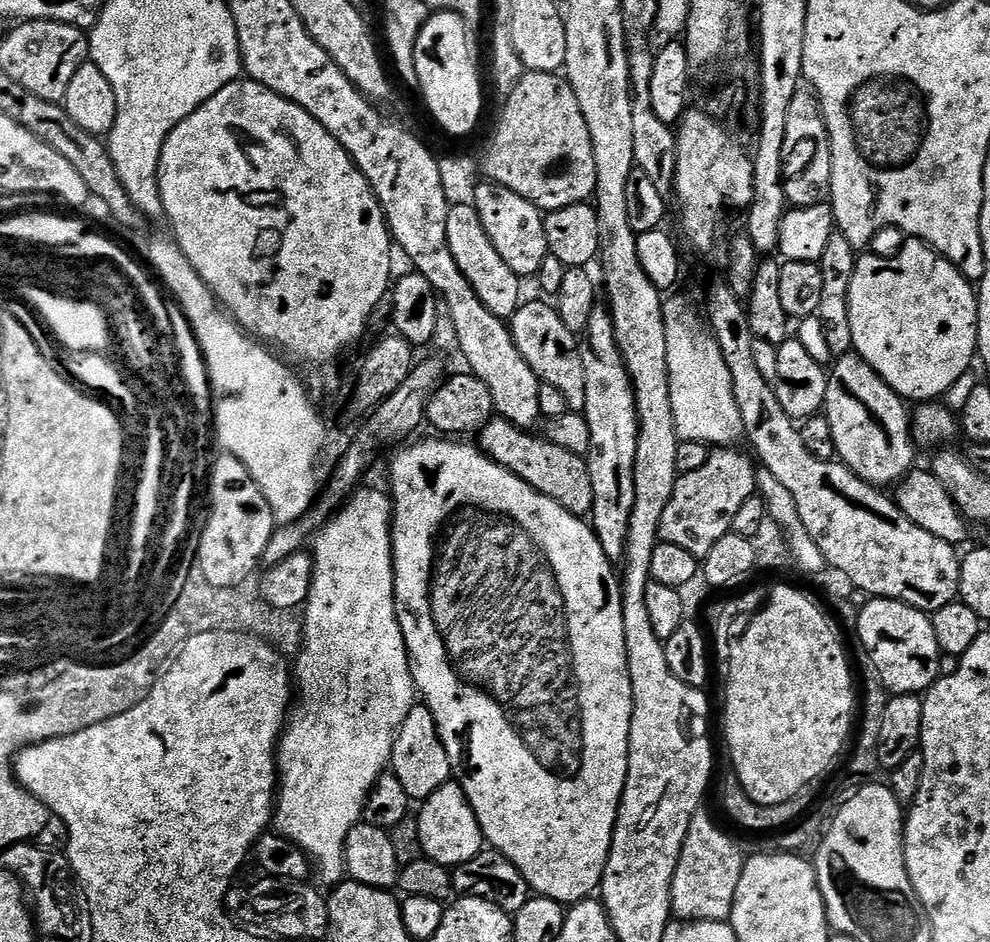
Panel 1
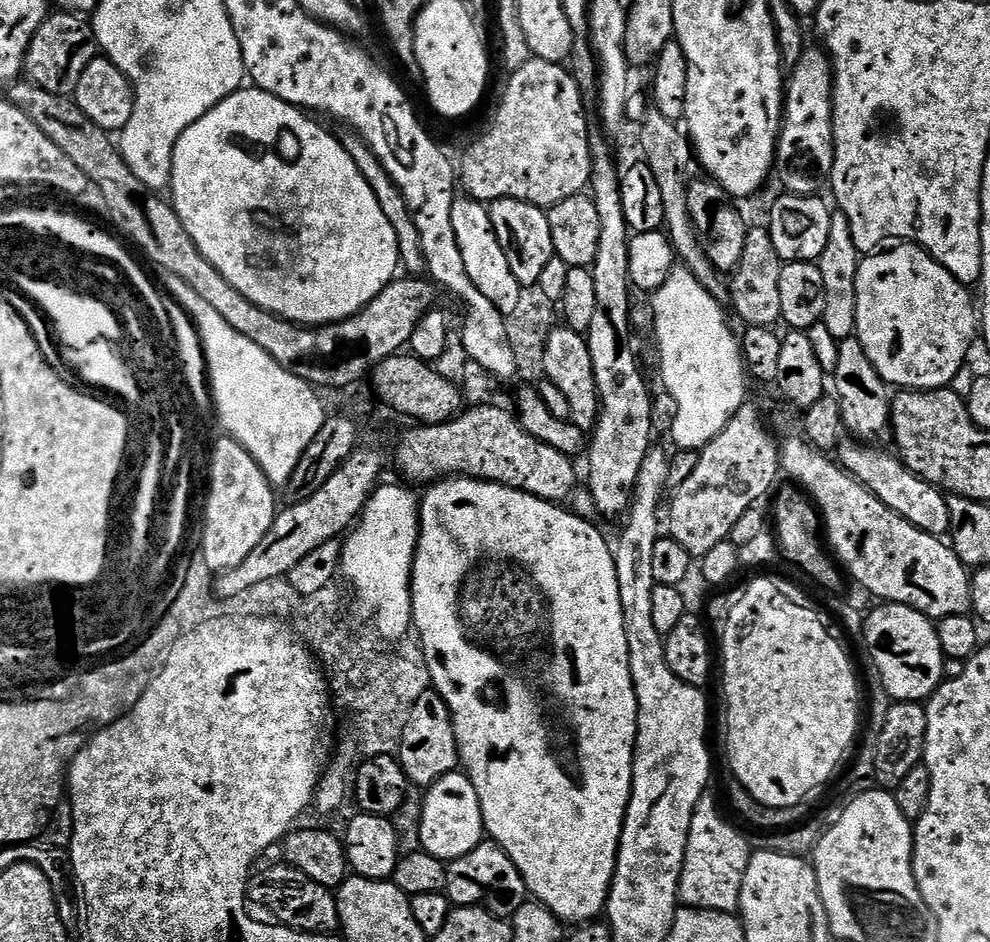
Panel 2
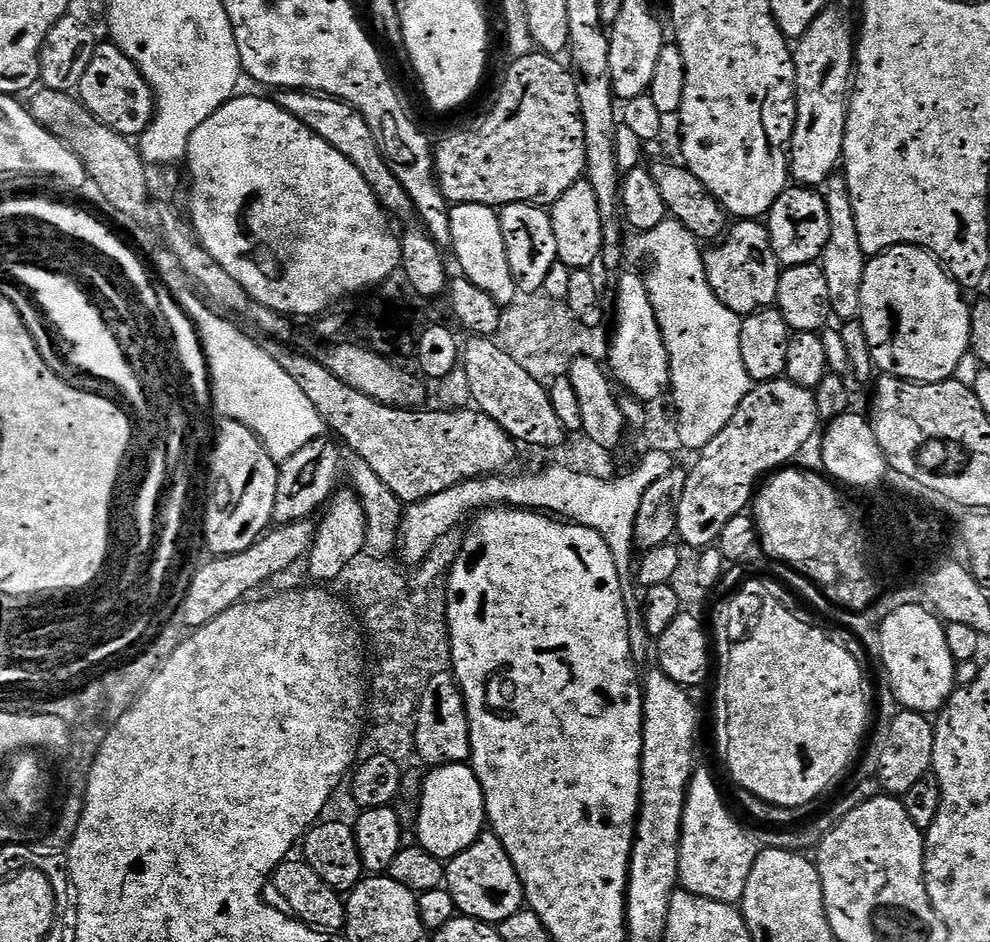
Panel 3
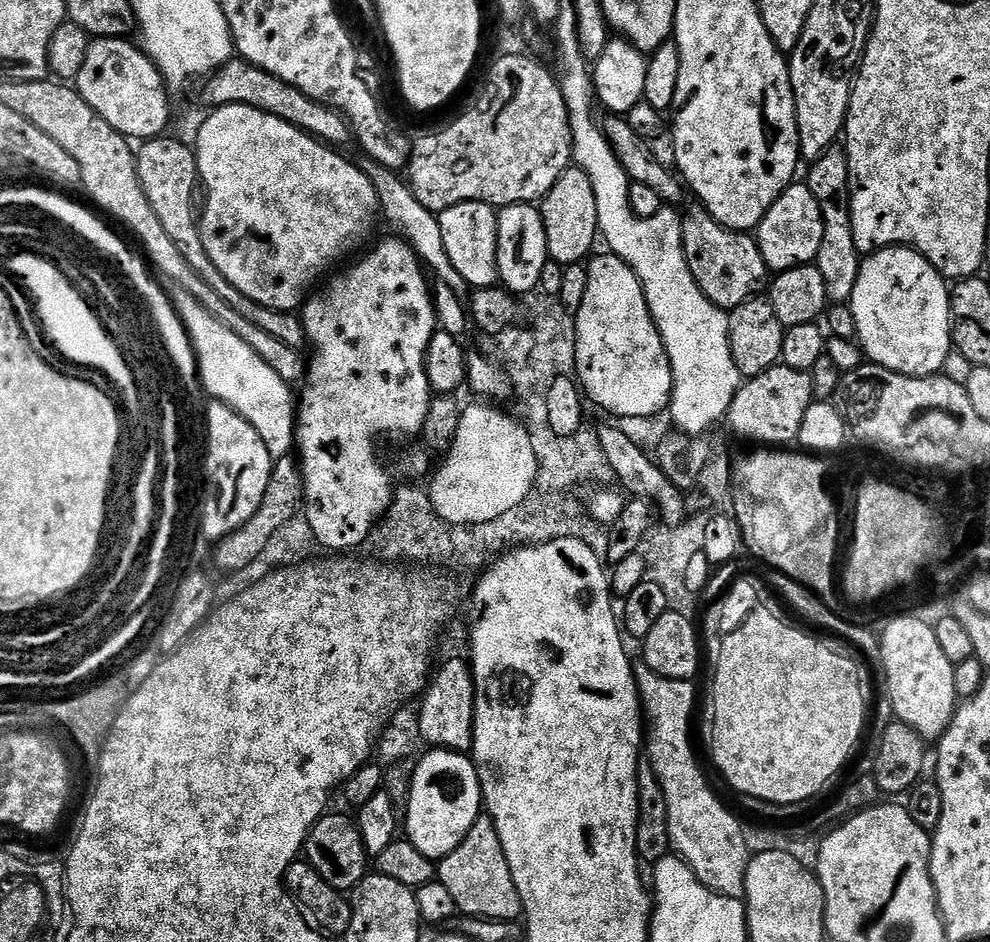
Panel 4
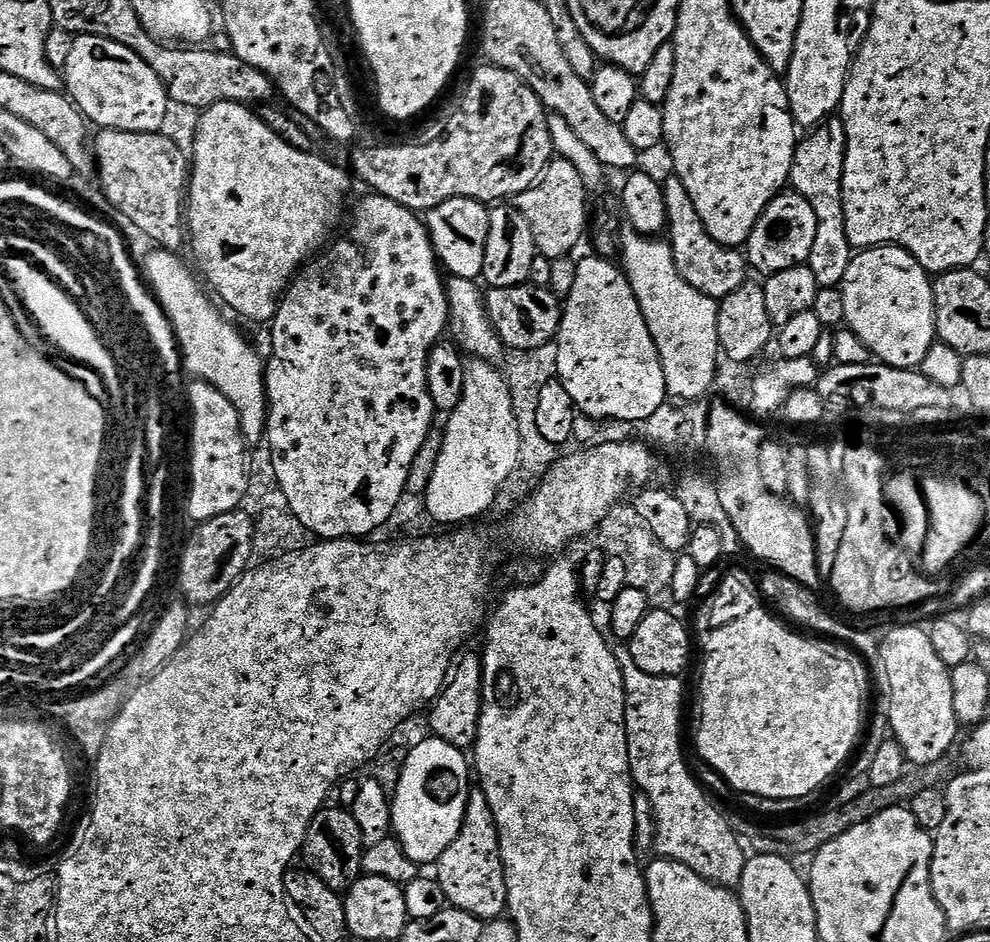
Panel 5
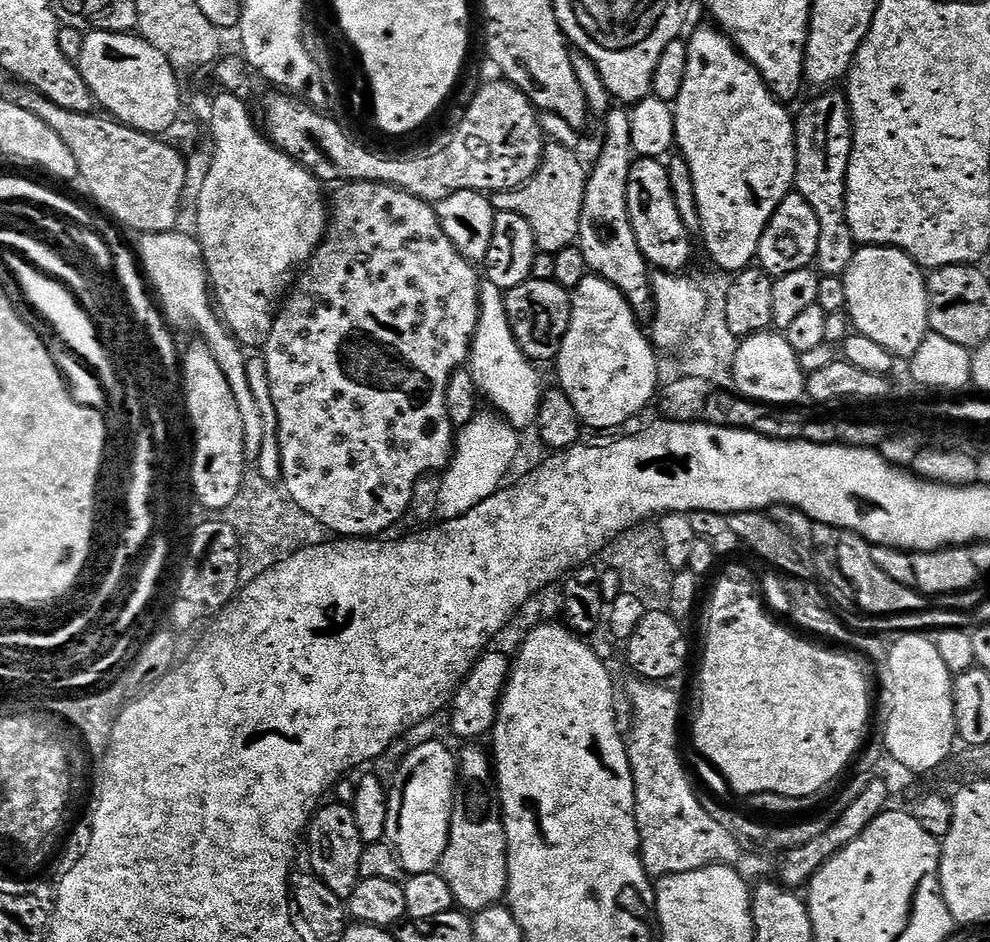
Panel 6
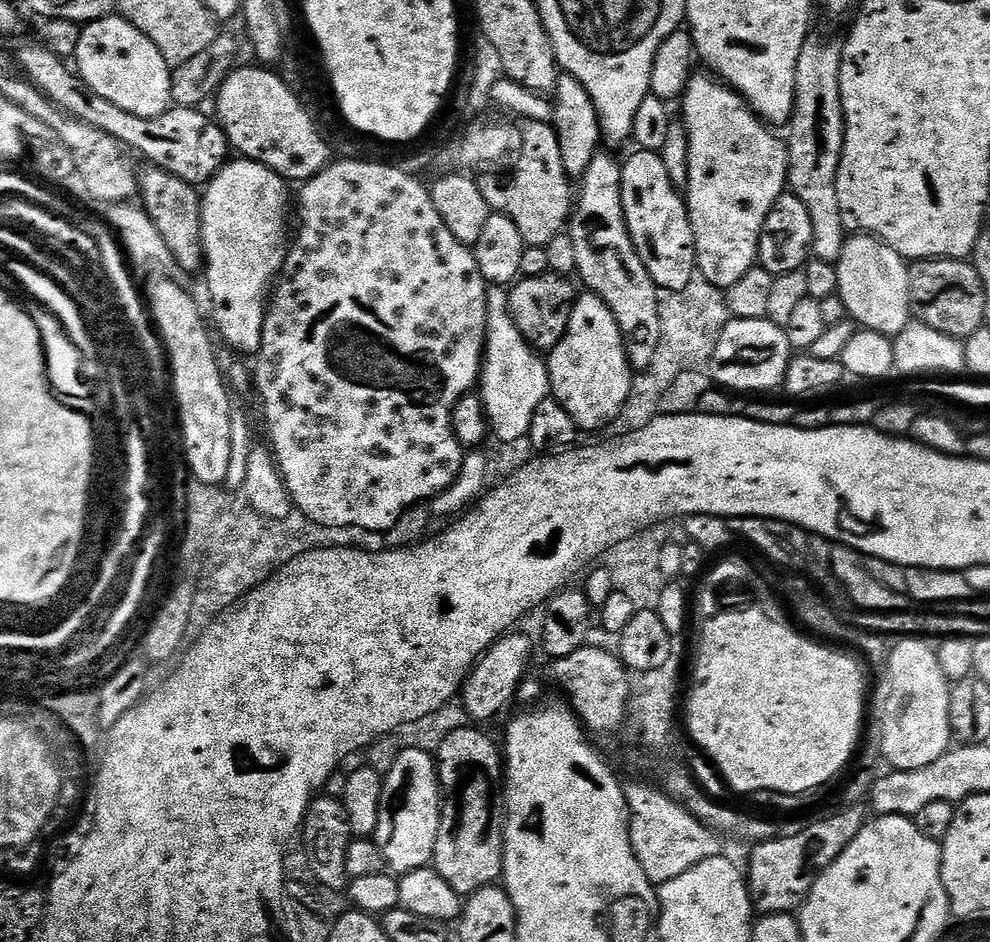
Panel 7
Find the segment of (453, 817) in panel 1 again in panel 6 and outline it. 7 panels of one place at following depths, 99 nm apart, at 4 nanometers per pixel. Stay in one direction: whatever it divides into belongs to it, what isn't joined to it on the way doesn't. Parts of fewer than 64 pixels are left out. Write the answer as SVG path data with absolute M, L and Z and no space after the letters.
M434 740L409 747L396 779L390 784L384 835L398 854L405 873L414 876L437 871L448 845L452 799L456 796L457 757L446 744Z

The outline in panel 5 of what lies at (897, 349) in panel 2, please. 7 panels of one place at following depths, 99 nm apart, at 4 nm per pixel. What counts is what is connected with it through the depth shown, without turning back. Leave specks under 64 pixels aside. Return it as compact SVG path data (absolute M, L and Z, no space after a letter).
M881 246L878 248L865 248L857 251L855 255L853 255L850 266L846 270L846 278L842 285L846 304L845 318L847 327L867 346L871 355L875 357L879 363L889 364L891 368L919 369L921 365L923 365L926 356L930 354L933 344L937 343L938 340L936 335L936 295L932 289L933 283L934 280L930 273L927 272L926 269L923 268L922 265L919 264L918 261L916 261L904 248Z

